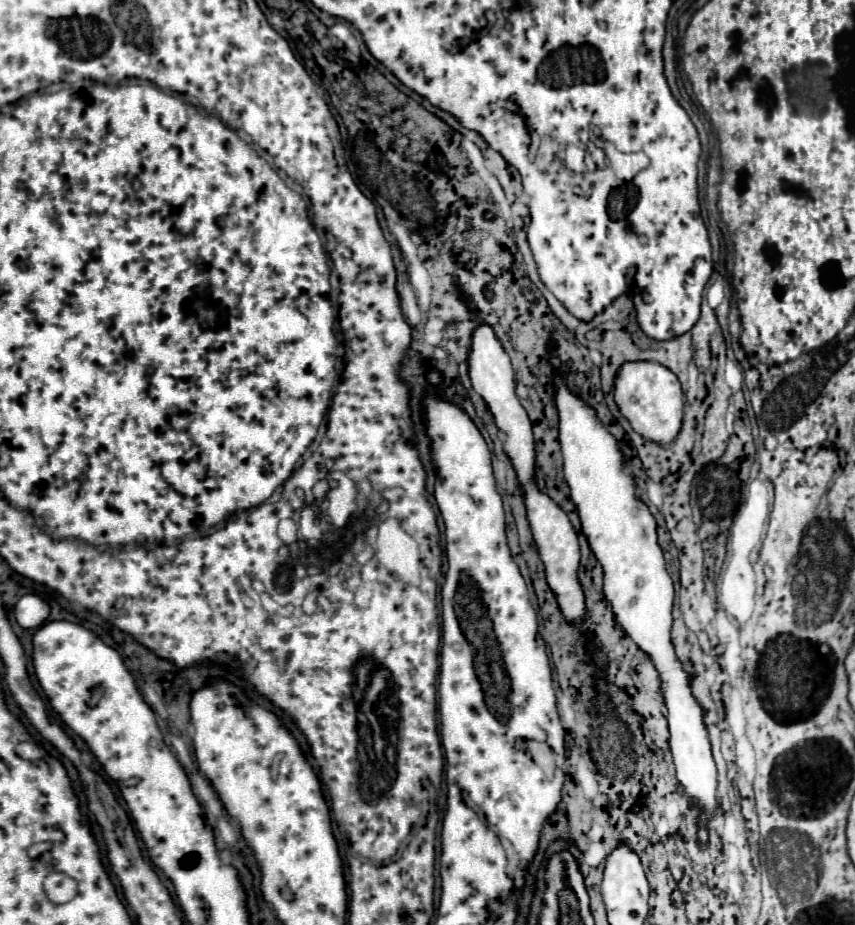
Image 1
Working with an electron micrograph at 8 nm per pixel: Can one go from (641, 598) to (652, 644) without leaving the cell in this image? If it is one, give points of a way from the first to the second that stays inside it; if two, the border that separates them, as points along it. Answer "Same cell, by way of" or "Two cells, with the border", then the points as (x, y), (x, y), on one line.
Same cell, by way of (648, 621)

